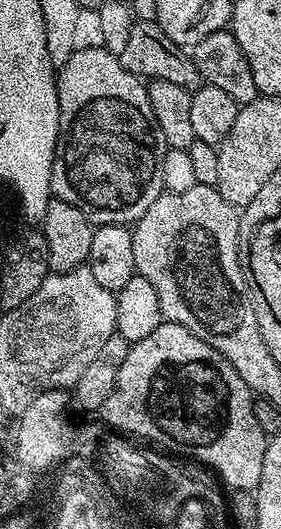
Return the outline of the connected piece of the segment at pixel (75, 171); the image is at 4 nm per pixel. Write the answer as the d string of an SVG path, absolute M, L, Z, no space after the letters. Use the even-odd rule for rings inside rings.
M96 46L96 48L83 47L76 47L75 52L69 58L69 62L65 62L57 72L55 85L59 95L59 136L55 142L51 190L54 199L69 202L69 206L77 206L77 210L81 210L81 214L85 214L85 218L89 218L92 225L126 224L131 226L142 218L145 210L149 210L149 206L153 206L153 202L157 202L157 198L163 195L165 191L163 175L161 174L161 166L168 149L165 134L161 134L161 126L157 126L157 118L153 118L153 106L149 106L147 84L140 77L134 76L129 70L125 70L125 66L121 66L116 53L109 52L102 46Z

